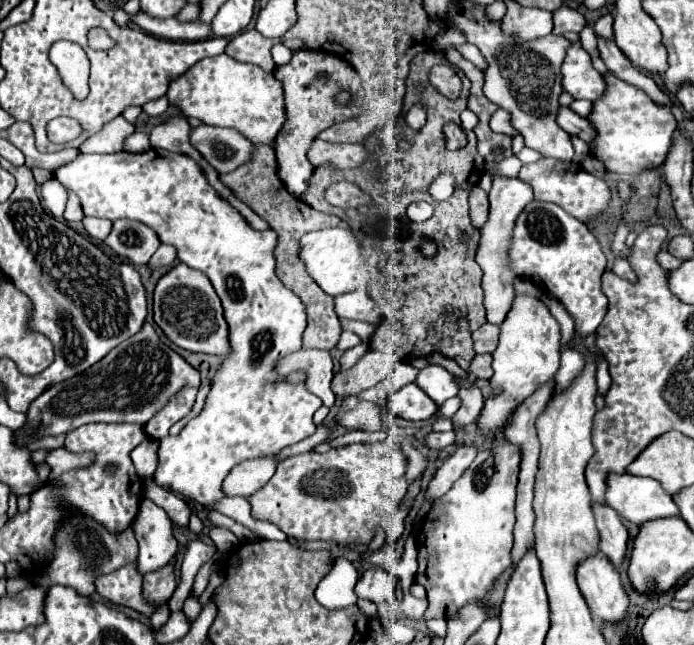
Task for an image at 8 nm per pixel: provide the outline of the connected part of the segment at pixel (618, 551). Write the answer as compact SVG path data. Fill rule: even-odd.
M591 502L595 520L597 520L597 530L599 530L599 550L615 564L619 566L625 550L627 550L627 528L623 526L621 518L613 508L607 508L605 504Z

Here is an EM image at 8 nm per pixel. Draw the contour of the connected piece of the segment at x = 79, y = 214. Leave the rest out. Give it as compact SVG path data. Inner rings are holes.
M67 190L69 194L69 200L67 200L67 208L65 208L65 220L81 220L83 218L83 210L81 210L81 204L79 204L79 198Z

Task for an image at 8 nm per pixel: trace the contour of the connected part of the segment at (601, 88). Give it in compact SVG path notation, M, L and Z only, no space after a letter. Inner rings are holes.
M575 42L569 48L567 60L563 62L563 88L573 98L585 98L593 102L607 90L603 76L593 68L589 54L581 48L581 42Z

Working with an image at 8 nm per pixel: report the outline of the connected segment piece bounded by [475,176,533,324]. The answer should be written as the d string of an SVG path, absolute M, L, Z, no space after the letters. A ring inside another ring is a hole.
M493 176L493 188L489 192L489 220L481 230L481 238L479 238L479 250L477 250L477 264L483 270L483 290L485 290L485 308L487 308L487 322L491 324L501 324L513 304L513 288L511 288L511 280L515 278L515 274L507 272L505 268L505 250L507 250L507 242L509 242L509 234L515 222L515 216L519 216L521 208L525 208L529 202L533 200L533 188L519 180L519 178L503 178L503 176Z

